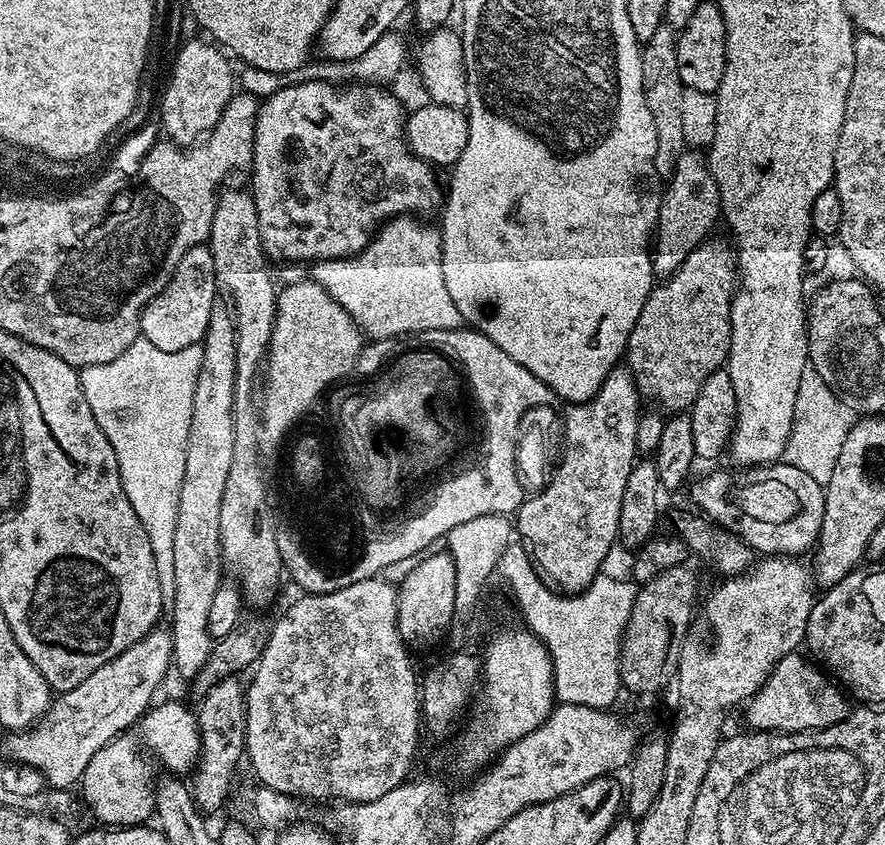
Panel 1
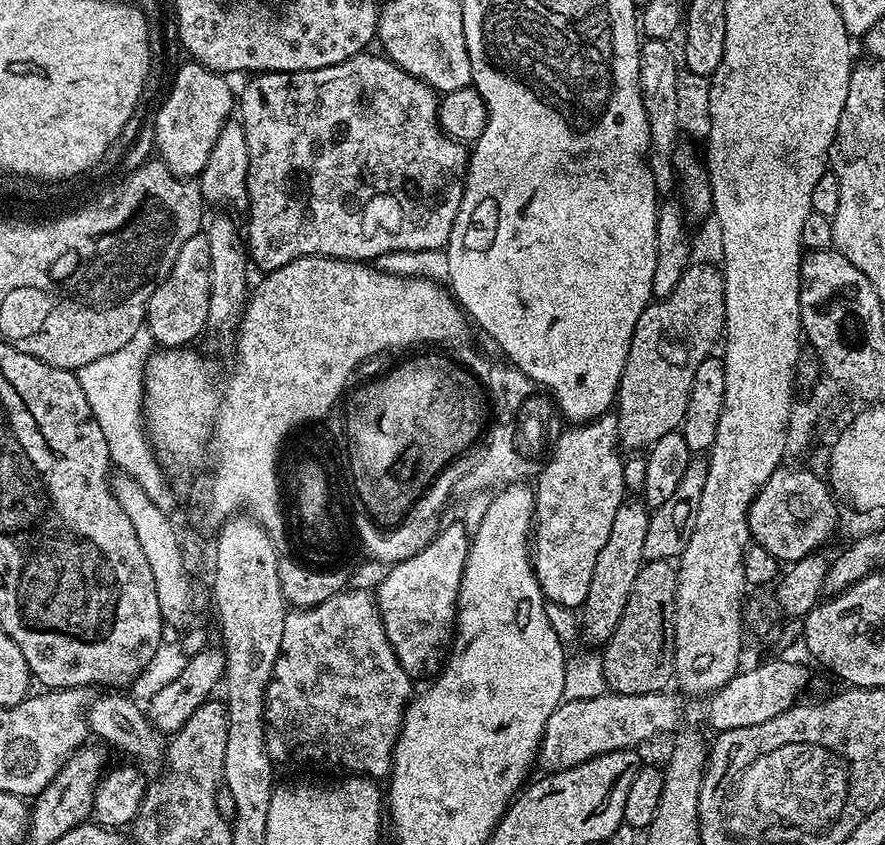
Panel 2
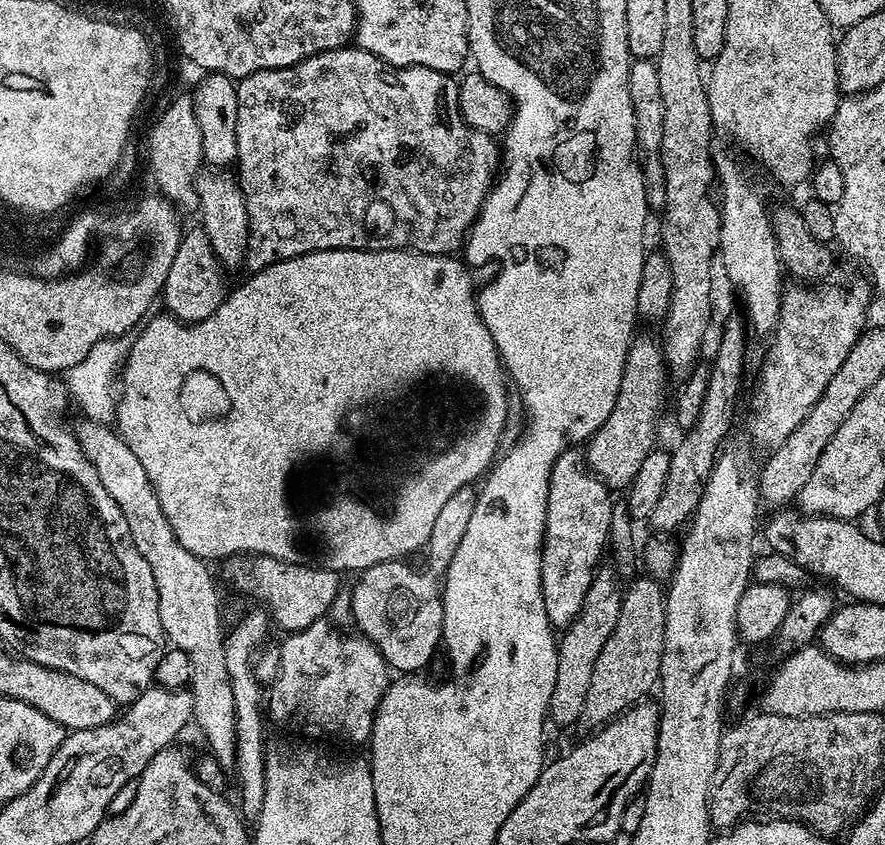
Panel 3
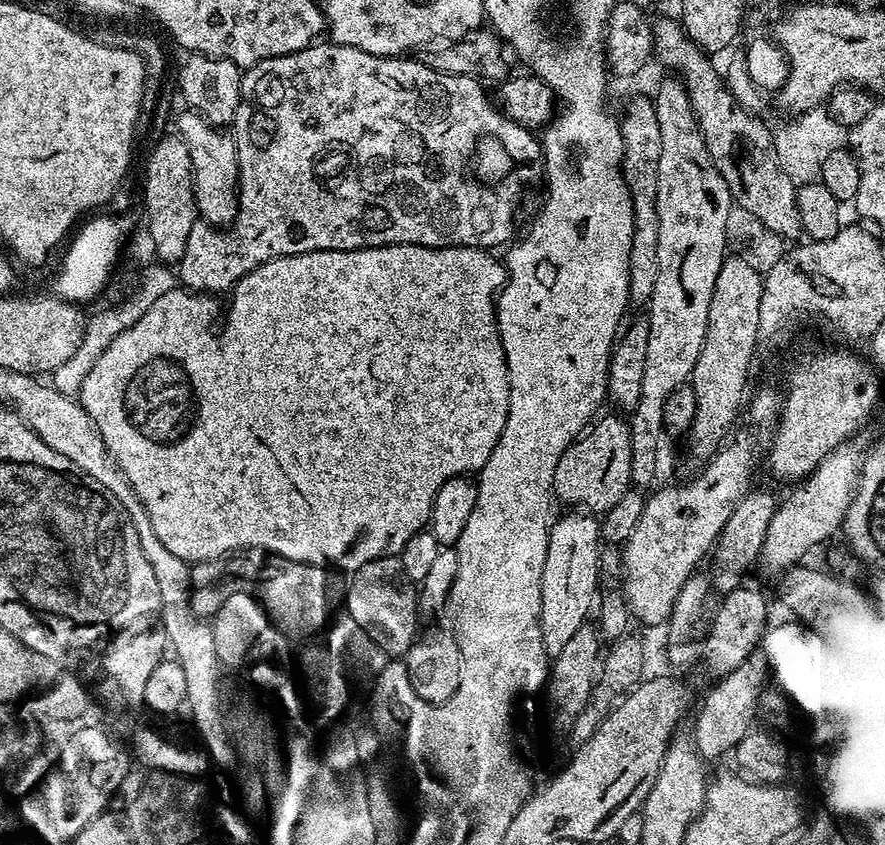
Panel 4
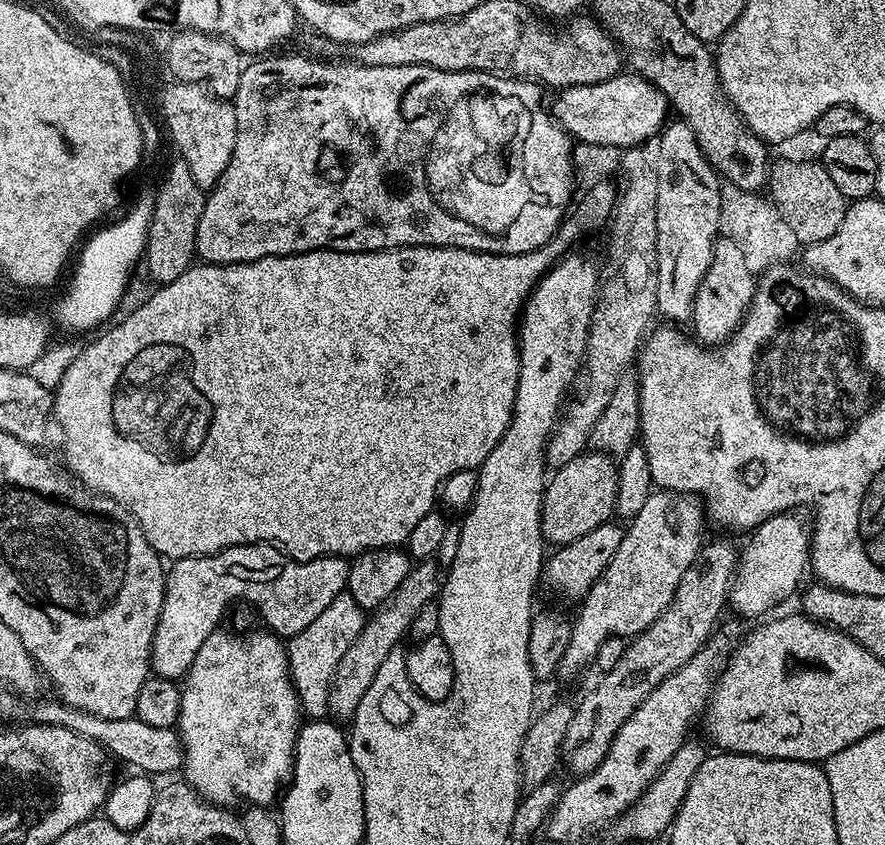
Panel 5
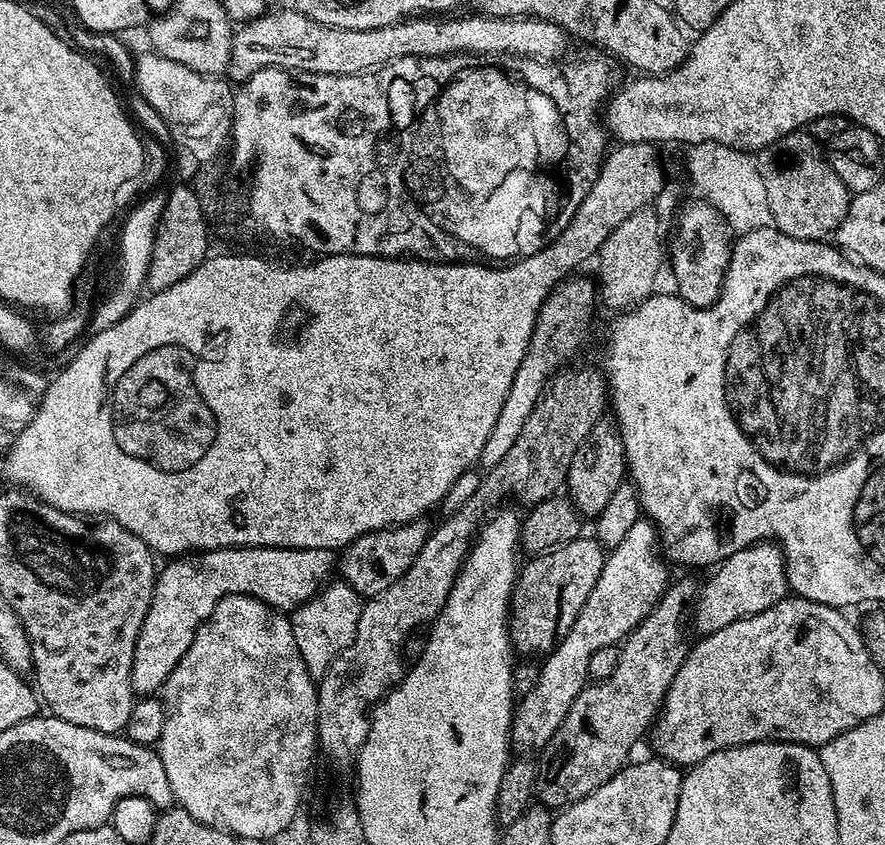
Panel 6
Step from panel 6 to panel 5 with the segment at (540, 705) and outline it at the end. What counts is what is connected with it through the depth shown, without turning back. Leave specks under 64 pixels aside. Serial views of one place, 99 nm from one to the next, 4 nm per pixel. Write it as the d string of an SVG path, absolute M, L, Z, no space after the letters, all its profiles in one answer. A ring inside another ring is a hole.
M652 491L642 510L627 521L622 546L614 550L604 575L593 580L592 589L582 598L580 613L572 620L570 646L562 654L561 677L576 676L587 664L591 665L598 646L606 638L635 638L664 613L674 598L674 590L678 590L678 582L682 582L682 574L697 563L705 539L704 524L706 513L697 497L683 492Z

